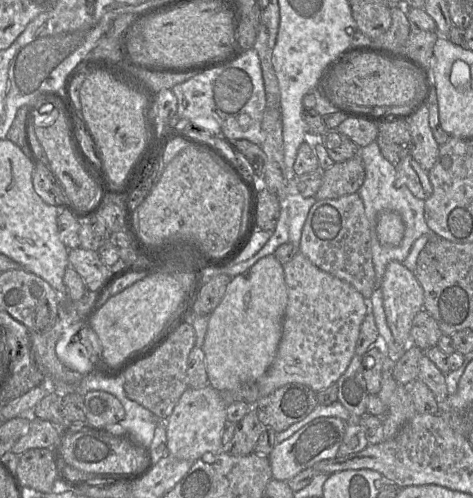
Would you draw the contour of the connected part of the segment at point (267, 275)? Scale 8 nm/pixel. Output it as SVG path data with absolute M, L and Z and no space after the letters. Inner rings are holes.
M274 255L259 259L246 272L231 277L225 294L209 315L202 349L209 385L219 392L257 381L271 366L282 337L288 302L283 265Z

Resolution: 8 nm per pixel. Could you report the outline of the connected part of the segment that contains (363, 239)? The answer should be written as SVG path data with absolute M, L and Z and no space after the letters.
M357 192L336 199L317 200L313 204L302 229L299 251L319 269L348 282L365 299L371 298L375 290L375 270L370 223Z

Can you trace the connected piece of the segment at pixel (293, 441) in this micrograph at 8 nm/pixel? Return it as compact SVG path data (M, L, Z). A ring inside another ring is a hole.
M319 417L302 427L288 439L276 444L268 455L272 477L287 482L301 471L311 468L315 463L337 457L346 428L347 423L340 418Z

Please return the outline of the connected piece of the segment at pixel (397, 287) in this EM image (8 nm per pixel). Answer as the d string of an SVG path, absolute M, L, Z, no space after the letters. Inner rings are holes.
M393 260L386 266L382 278L382 292L387 324L391 329L394 341L402 346L408 346L412 321L416 314L423 309L424 290L414 272L405 267L402 262Z

